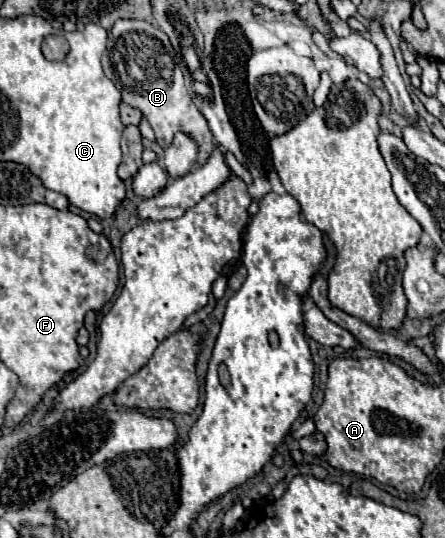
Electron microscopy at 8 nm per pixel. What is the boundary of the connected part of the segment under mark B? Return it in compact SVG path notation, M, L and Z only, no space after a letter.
M121 18L113 24L107 38L107 50L101 58L105 76L117 86L125 104L137 108L155 132L157 144L161 148L169 148L175 134L183 132L197 144L197 164L203 166L211 152L215 150L213 134L207 126L207 120L193 104L193 98L185 86L183 72L177 64L177 54L169 42L169 36L151 22Z

